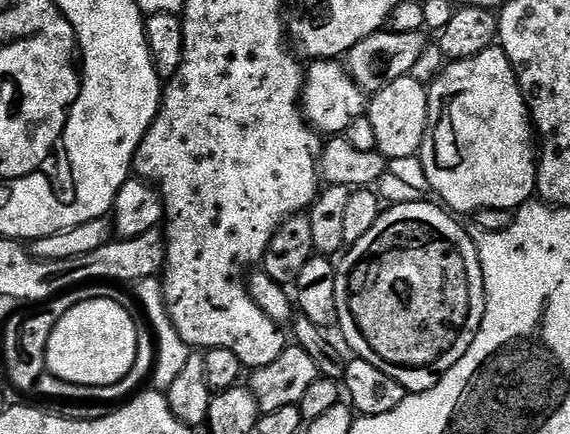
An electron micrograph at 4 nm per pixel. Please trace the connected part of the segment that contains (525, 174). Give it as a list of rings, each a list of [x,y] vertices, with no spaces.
[[[500,46],[484,50],[467,60],[447,63],[428,88],[428,125],[432,127],[426,133],[420,157],[433,195],[438,195],[437,199],[451,213],[510,212],[521,208],[535,195],[540,159],[536,129],[512,62]]]

